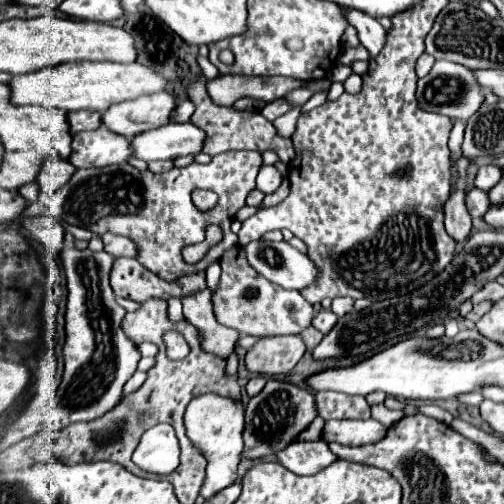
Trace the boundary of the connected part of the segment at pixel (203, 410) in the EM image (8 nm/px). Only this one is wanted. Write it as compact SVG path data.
M204 394L196 396L184 414L184 426L188 440L192 442L194 448L198 448L204 458L208 460L206 466L206 478L200 488L200 496L206 500L212 498L216 492L222 488L230 486L236 482L238 474L238 464L240 464L240 454L242 454L242 430L244 430L244 402L218 396L218 394Z

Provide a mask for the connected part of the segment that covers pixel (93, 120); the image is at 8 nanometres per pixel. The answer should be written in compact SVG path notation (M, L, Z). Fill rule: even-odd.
M88 110L68 112L68 122L72 126L72 134L82 132L82 130L96 130L102 126L102 114L100 112L88 112Z

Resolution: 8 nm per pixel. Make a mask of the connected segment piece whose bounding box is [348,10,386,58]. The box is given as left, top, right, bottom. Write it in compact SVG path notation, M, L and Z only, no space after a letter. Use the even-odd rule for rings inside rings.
M348 10L348 16L348 22L358 30L360 44L370 52L370 58L376 58L386 44L386 30L380 26L378 20L372 20L364 12Z

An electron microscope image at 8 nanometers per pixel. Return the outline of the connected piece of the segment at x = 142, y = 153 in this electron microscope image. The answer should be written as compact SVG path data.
M172 122L162 128L148 130L136 136L130 144L136 158L152 160L176 160L180 156L194 156L202 152L206 132L192 122Z

